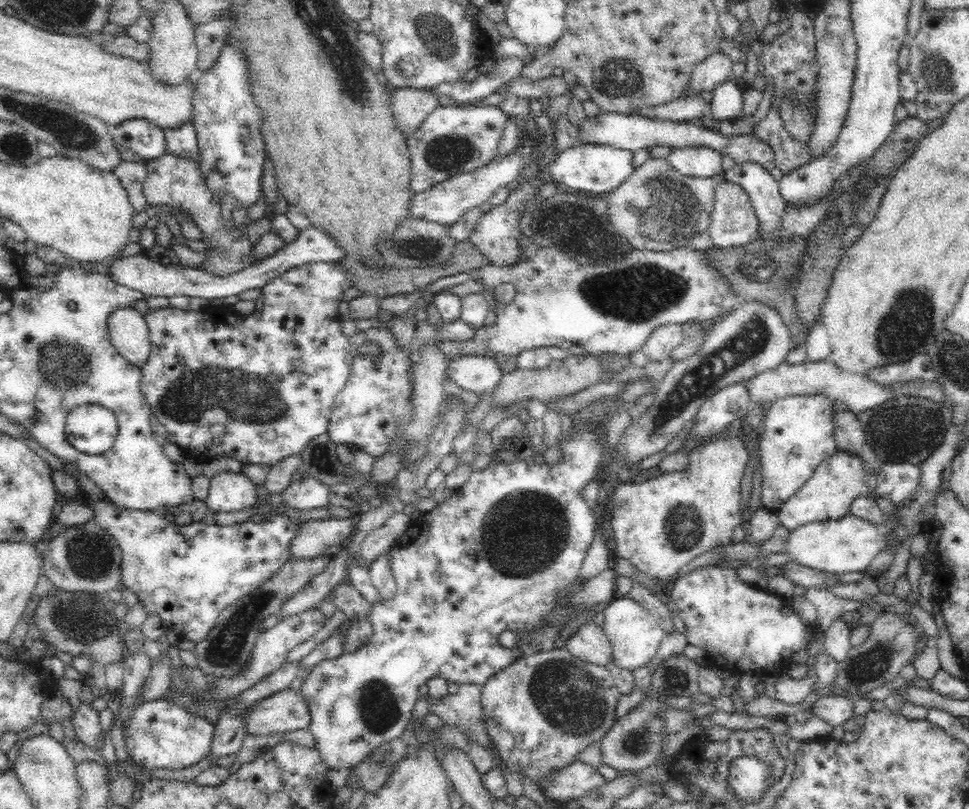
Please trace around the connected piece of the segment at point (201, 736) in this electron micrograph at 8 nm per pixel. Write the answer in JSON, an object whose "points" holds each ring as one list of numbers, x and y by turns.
{"points":[[167,698,148,700,142,702,133,710,131,723,126,728,125,747,132,756,132,760,144,768,184,768,202,760,211,752,215,725,201,716,193,715,177,703,170,702]]}

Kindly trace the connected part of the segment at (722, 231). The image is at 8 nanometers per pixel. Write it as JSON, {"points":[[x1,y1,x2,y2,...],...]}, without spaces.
{"points":[[726,180,716,185,707,232,714,245,734,249,759,238,758,219,746,191]]}

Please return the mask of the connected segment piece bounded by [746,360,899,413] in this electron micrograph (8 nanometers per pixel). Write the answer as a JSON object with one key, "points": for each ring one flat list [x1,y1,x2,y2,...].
{"points":[[805,360,801,364,795,364,794,366,783,363,780,364,780,366,778,366,777,368,774,368,773,370,766,370,766,372,758,374,758,376,756,376,755,378,748,380,746,384,747,392,750,396,752,406,755,404,761,404,761,406,765,406,766,408,769,405,774,404,774,402,778,402,778,400,782,400,790,396,824,394,830,397,830,399,834,399,834,401,839,401,846,404,846,407,848,407,848,411,860,413,875,408,876,406,880,406,880,404,883,404,884,402,887,402,892,398,899,397,899,392,897,392,897,390,885,388,885,386,875,384,867,377,863,378,862,376,856,376,854,374,851,374,850,372,839,370,835,367,834,364,822,361,813,362]]}

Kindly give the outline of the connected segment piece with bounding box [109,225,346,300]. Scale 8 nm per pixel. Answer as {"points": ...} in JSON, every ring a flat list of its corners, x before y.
{"points":[[310,225,308,228,299,231,298,236,288,243,283,248,276,250,273,254,258,260,257,262,233,272,226,276,214,276,202,268,186,267,183,265,162,264,145,252,139,255,130,255,123,259,116,259,111,262,110,278,131,288,132,290,140,291,143,295,149,296,194,296,211,300,214,298,223,298,230,295,238,295,241,292,253,288,262,288,268,282,272,282,274,278,281,275,283,272,296,268,301,264,313,262,335,262,346,257,346,251,338,247,334,241,330,240,318,228]]}

